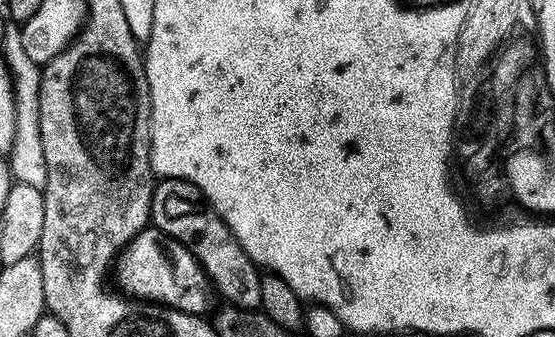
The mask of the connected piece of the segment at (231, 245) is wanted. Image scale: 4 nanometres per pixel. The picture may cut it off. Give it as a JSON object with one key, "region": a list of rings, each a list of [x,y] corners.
{"region":[[[183,179],[163,182],[152,195],[152,219],[161,231],[172,237],[172,241],[183,247],[201,278],[203,275],[217,294],[240,309],[262,311],[266,283],[263,271],[255,265],[252,257],[248,257],[248,253],[244,253],[240,241],[232,237],[232,229],[228,229],[218,210],[203,198],[199,187]]]}

